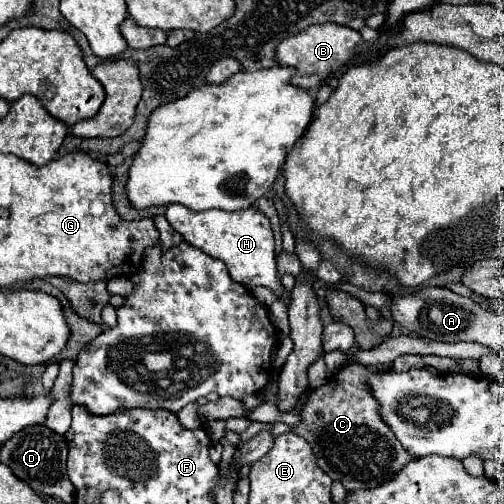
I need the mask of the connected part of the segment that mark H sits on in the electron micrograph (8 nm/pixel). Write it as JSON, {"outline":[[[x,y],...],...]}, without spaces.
{"outline":[[[169,204],[165,210],[167,222],[177,230],[185,242],[203,250],[205,254],[223,260],[229,276],[245,288],[267,286],[273,292],[289,298],[289,292],[277,280],[275,268],[275,240],[269,218],[257,208],[245,208],[237,212],[193,212],[179,204]]]}

